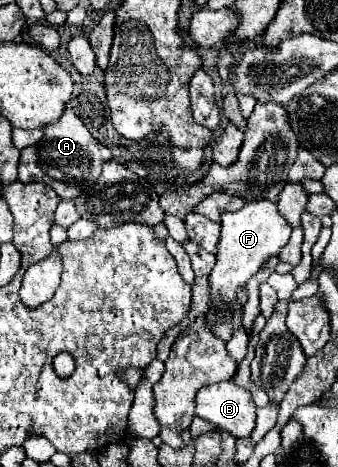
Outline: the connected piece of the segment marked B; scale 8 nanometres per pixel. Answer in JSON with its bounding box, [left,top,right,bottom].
[196,382,256,438]

